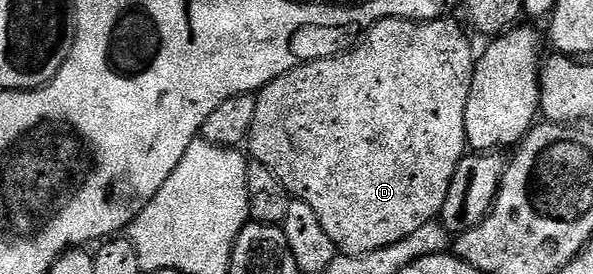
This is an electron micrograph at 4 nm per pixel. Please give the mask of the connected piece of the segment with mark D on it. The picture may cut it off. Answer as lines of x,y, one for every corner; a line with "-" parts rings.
451,17
426,21
381,19
366,28
362,38
346,53
330,55
328,59
315,59
312,63
302,63
300,67
294,67
289,73
265,85
263,90
255,95
257,113
253,113
253,125
246,141
246,146
251,147
250,158
265,165
265,169
272,171
277,181
285,185
292,197
300,199
305,205
309,205
309,209
313,209
313,214
317,216
317,221
321,221
325,233
329,233
329,241
333,241
338,254
364,255
373,249
385,249
385,245
394,245
396,241
402,241
403,238
409,237
409,233
421,229
421,225
434,223
443,214
445,197
449,197
453,173
468,150
465,105
469,105
476,58
477,51
471,48
466,33
451,20

